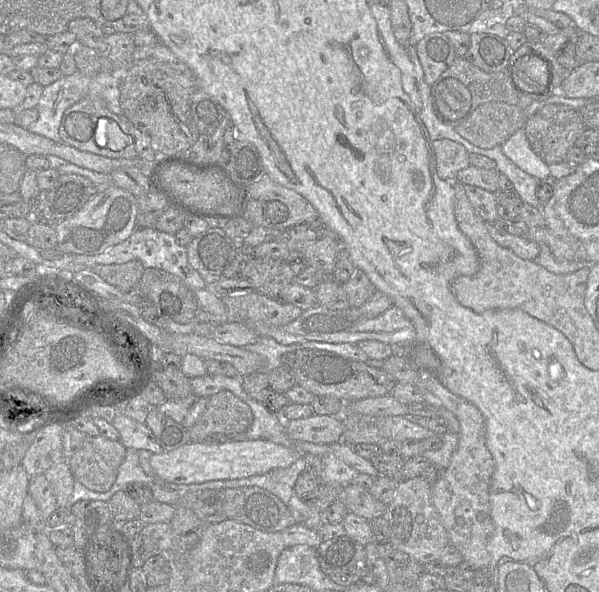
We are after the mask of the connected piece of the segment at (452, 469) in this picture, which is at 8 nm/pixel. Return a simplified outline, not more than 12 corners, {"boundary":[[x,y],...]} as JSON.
{"boundary":[[427,370],[427,388],[459,420],[458,446],[432,485],[450,544],[487,571],[495,461],[485,418]]}

